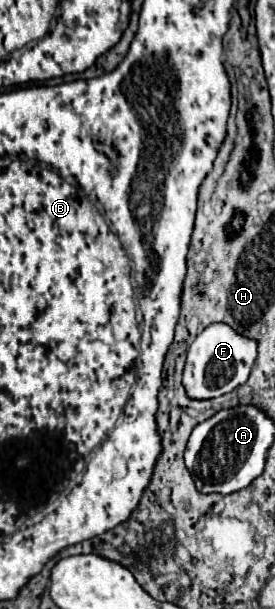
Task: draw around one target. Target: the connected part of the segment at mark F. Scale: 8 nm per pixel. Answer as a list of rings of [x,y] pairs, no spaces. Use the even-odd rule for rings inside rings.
[[[215,322],[207,326],[187,350],[187,362],[183,372],[183,386],[191,398],[207,400],[227,394],[247,382],[251,366],[257,358],[257,340],[235,332],[225,322]]]

